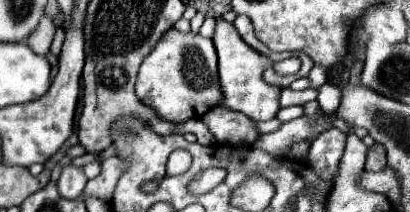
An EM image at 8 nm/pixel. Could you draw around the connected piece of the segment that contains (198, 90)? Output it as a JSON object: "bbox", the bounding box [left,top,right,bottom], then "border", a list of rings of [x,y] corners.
{"bbox":[136,29,218,121],"border":[[[170,29],[162,43],[142,61],[136,81],[138,99],[152,107],[164,121],[186,121],[202,117],[208,109],[218,105],[218,57],[212,39],[204,39],[196,33],[180,33]]]}

